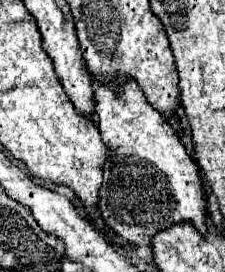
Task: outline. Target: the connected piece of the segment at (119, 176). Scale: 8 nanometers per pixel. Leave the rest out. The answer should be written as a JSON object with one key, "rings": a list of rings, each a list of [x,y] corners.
{"rings":[[[93,77],[93,99],[95,99],[95,115],[99,119],[99,131],[103,143],[109,145],[109,155],[103,165],[103,185],[99,191],[99,211],[105,223],[127,243],[135,247],[151,247],[151,239],[155,233],[177,225],[191,223],[197,227],[201,235],[207,235],[207,195],[203,189],[203,179],[197,169],[193,157],[185,151],[177,131],[171,123],[147,103],[141,87],[131,81],[111,81],[101,83]]]}

